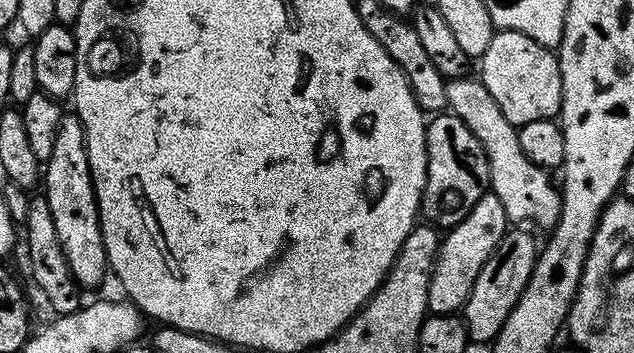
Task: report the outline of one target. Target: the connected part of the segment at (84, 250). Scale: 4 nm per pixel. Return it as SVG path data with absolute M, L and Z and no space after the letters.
M76 115L62 116L51 159L43 165L43 185L44 181L43 196L47 199L47 207L51 207L51 219L55 219L55 235L59 235L67 267L71 267L78 286L99 284L105 273L107 277L109 260L103 247L99 211L87 159L85 132Z

